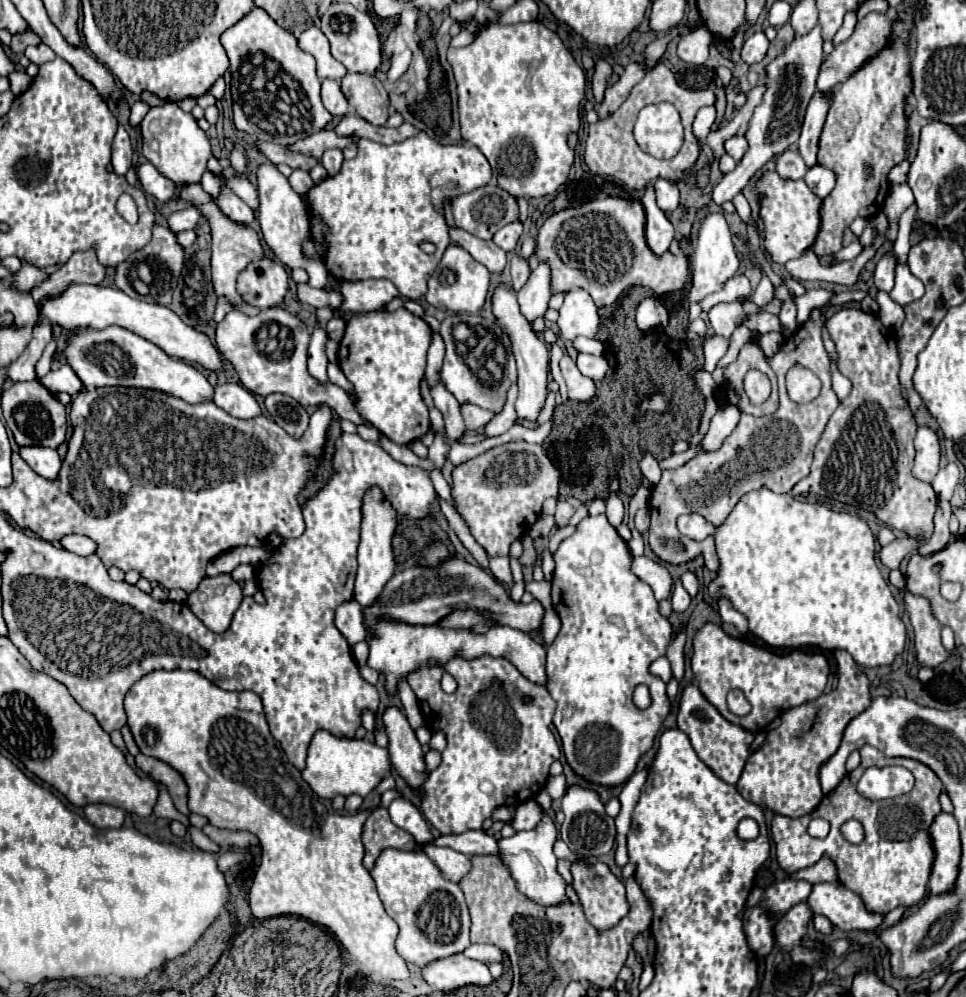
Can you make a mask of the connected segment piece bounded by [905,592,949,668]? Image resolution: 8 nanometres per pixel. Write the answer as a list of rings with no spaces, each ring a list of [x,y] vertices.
[[[905,594],[905,606],[911,614],[915,628],[915,656],[919,668],[937,668],[949,658],[949,652],[941,646],[941,626],[935,622],[927,598]]]

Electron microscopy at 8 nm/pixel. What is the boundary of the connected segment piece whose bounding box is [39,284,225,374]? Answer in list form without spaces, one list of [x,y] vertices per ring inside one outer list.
[[[73,284],[61,296],[47,298],[39,304],[41,314],[49,318],[51,324],[59,324],[61,328],[73,332],[77,328],[97,328],[103,330],[107,326],[121,326],[155,346],[159,346],[167,356],[181,358],[191,364],[201,364],[207,372],[225,372],[225,362],[217,350],[217,346],[209,340],[207,334],[187,326],[173,310],[161,304],[139,302],[137,298],[127,298],[121,290],[105,288],[105,286],[89,286],[89,284]]]

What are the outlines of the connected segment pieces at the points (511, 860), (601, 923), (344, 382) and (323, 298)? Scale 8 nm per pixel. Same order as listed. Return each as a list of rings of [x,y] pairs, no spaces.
[[[541,818],[539,826],[535,830],[515,832],[511,838],[499,838],[497,840],[499,858],[507,866],[511,878],[515,880],[517,890],[541,906],[557,906],[557,904],[569,902],[569,896],[565,892],[567,882],[557,872],[557,856],[553,852],[555,838],[557,838],[555,822],[551,818]]]
[[[573,862],[571,864],[571,874],[573,874],[573,888],[575,888],[575,892],[577,892],[577,896],[579,896],[581,904],[583,904],[583,912],[585,912],[587,920],[599,932],[611,930],[629,912],[629,906],[627,906],[627,900],[625,900],[625,886],[609,870],[607,864],[597,862],[593,866],[587,866],[583,862]]]
[[[329,362],[329,366],[327,366],[327,372],[329,372],[329,380],[331,380],[333,384],[341,386],[343,390],[351,390],[351,384],[349,384],[349,380],[345,378],[345,374],[341,372],[341,368],[339,368],[335,362]]]
[[[297,284],[297,298],[303,304],[309,304],[313,308],[321,308],[321,306],[331,306],[333,310],[337,310],[339,302],[341,302],[341,294],[339,294],[339,286],[333,292],[327,290],[317,290],[311,288],[309,284]]]

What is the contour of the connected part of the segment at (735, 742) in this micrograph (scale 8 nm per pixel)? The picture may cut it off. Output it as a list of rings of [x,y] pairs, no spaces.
[[[689,684],[681,692],[681,702],[679,702],[679,712],[677,712],[677,728],[689,736],[701,762],[705,762],[727,784],[737,784],[741,770],[745,766],[745,760],[751,752],[749,748],[751,748],[751,742],[755,740],[755,736],[749,730],[727,722],[717,712],[717,708],[701,694],[697,684]]]

